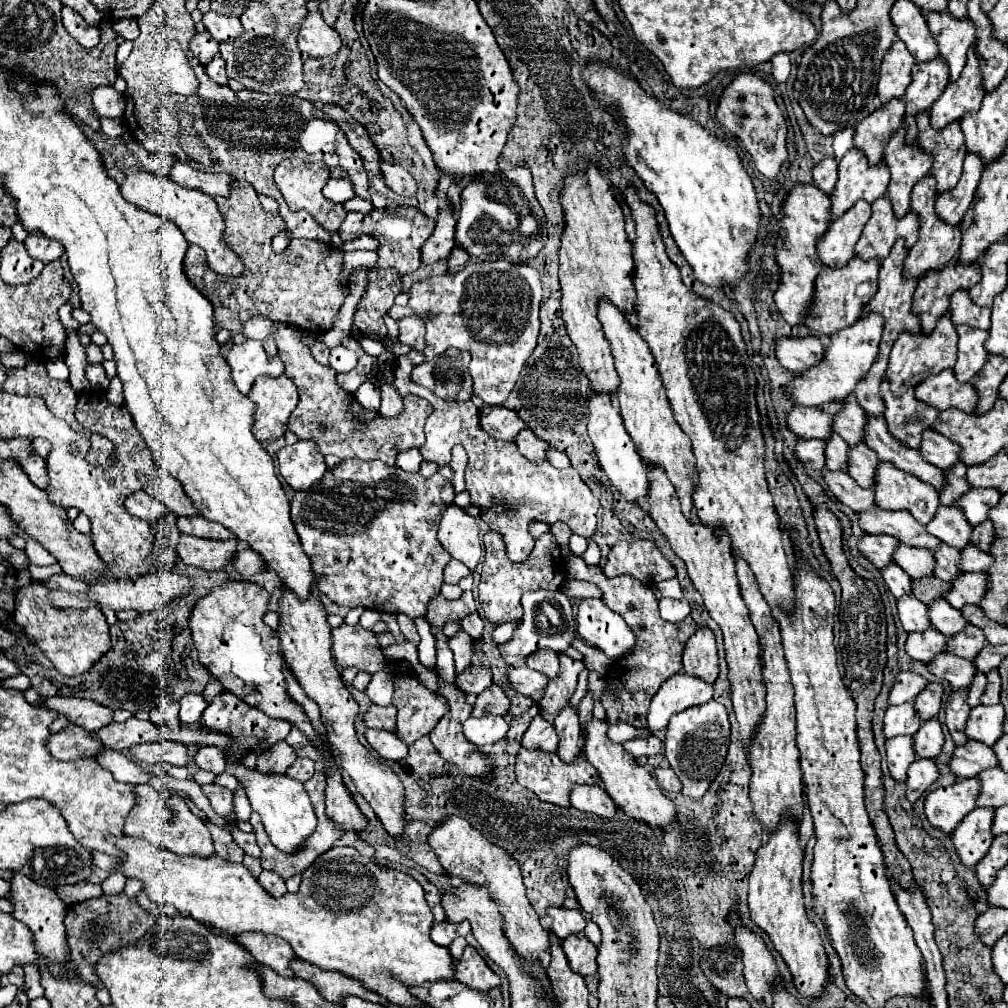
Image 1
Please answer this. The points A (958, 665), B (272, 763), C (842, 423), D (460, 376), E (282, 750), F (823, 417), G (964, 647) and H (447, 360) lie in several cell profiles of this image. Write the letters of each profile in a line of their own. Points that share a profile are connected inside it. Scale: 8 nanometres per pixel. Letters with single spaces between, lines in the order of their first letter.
A
B E
C
D H
F
G

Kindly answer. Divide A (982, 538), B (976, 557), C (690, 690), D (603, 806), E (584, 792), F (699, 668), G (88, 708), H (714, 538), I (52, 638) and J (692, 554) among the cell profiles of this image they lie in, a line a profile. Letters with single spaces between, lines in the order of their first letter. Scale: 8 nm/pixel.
A
B
C
D E
F
G
H J
I

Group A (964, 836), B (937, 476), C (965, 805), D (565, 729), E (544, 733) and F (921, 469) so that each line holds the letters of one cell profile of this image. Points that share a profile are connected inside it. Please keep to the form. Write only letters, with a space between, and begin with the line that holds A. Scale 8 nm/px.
A
B F
C
D
E

